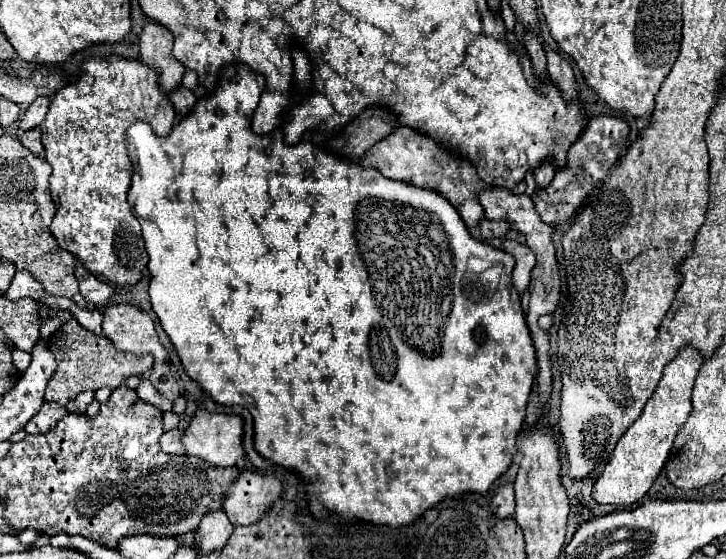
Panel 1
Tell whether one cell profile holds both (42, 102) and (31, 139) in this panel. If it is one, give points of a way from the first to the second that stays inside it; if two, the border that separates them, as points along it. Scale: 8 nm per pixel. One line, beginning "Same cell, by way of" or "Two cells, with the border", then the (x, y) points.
Two cells, with the border (22, 132), (30, 131), (31, 129), (40, 126)

